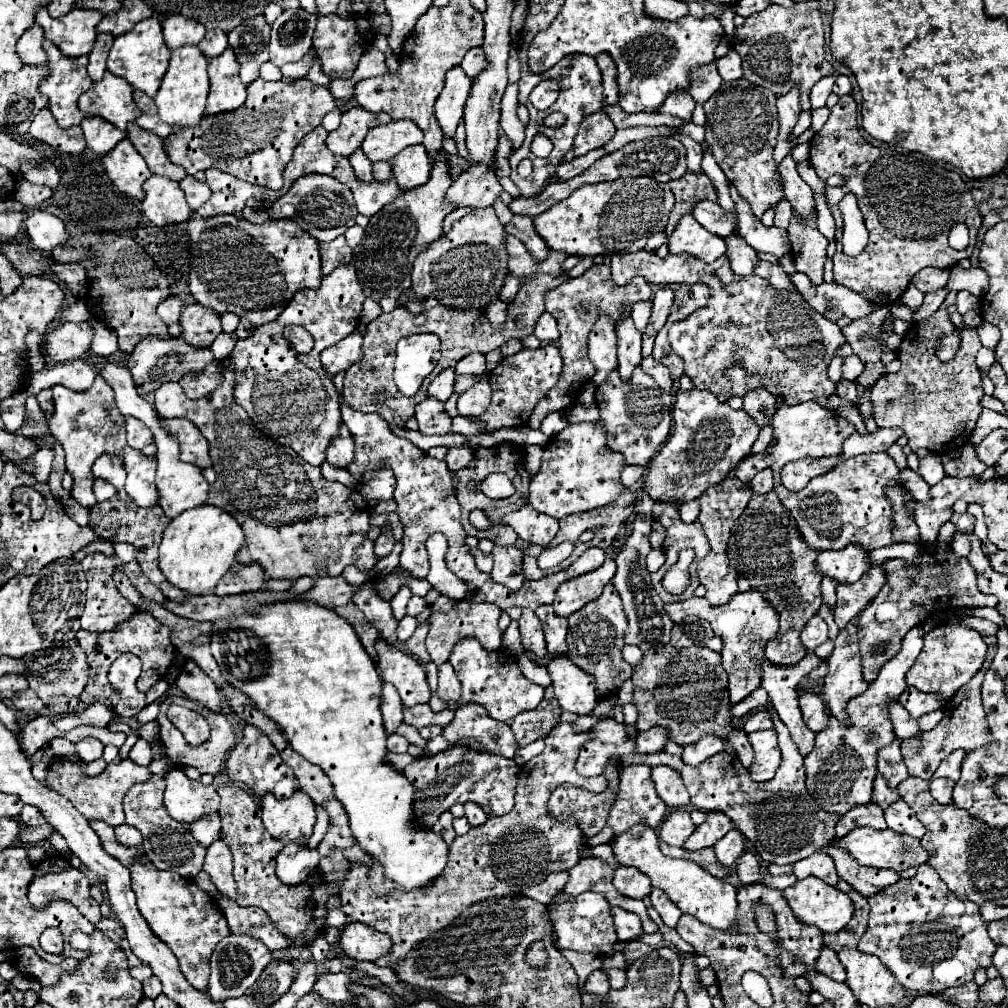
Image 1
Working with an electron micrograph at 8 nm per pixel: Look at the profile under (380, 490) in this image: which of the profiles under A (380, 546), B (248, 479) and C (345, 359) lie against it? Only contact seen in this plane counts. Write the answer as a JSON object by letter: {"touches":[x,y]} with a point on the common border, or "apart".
{"A":"apart","B":{"touches":[362,496]},"C":"apart"}

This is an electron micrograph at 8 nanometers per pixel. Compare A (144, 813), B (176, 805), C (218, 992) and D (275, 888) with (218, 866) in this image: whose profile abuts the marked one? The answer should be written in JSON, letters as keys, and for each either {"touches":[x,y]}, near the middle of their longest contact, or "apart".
{"A":{"touches":[204,858]},"B":"apart","C":"apart","D":{"touches":[232,866]}}

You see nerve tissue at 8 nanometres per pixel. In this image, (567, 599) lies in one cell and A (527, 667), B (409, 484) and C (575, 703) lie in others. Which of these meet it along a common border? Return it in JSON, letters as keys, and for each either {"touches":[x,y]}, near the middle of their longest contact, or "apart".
{"A":"apart","B":{"touches":[576,576]},"C":"apart"}

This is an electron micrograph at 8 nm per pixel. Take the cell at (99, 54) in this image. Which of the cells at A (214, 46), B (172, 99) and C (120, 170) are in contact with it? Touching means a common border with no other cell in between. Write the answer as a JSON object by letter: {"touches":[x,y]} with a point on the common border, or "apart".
{"A":"apart","B":"apart","C":"apart"}

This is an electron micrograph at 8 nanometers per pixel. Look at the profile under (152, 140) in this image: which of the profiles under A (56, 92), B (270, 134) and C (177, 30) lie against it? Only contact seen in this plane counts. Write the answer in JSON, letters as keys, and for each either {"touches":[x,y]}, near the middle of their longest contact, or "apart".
{"A":"apart","B":{"touches":[172,160]},"C":"apart"}

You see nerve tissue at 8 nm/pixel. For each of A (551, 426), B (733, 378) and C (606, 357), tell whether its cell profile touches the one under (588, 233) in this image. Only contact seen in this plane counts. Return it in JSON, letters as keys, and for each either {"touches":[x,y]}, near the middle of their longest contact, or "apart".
{"A":"apart","B":{"touches":[627,252]},"C":"apart"}

